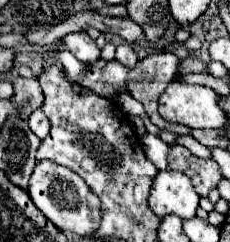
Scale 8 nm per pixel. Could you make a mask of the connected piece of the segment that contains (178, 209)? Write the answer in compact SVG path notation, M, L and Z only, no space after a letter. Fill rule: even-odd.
M165 169L159 171L153 179L151 191L149 191L149 209L159 215L179 215L181 219L195 217L195 211L199 207L199 195L193 189L193 183L189 183L187 175L181 175L177 171Z

